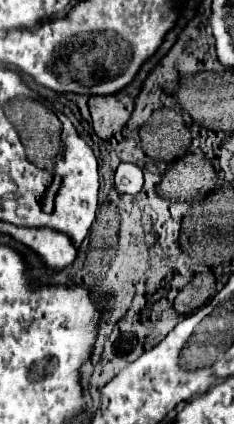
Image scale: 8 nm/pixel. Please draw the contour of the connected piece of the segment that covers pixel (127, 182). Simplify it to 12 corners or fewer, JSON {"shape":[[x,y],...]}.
{"shape":[[122,162],[116,170],[116,190],[138,194],[142,168]]}

